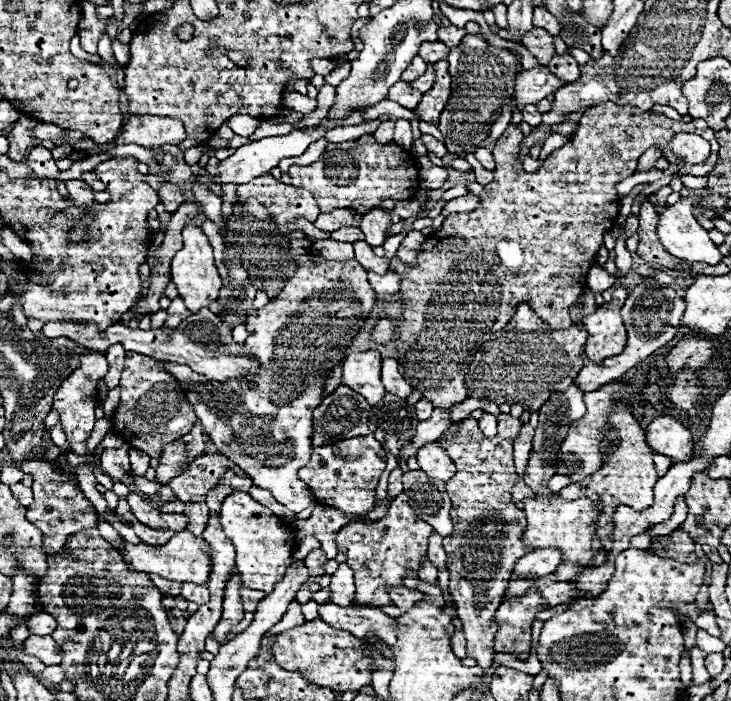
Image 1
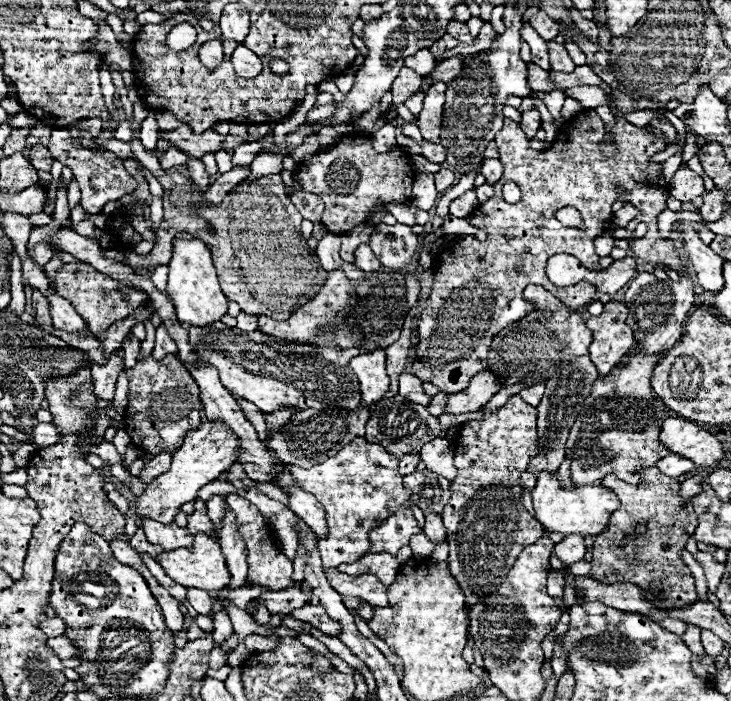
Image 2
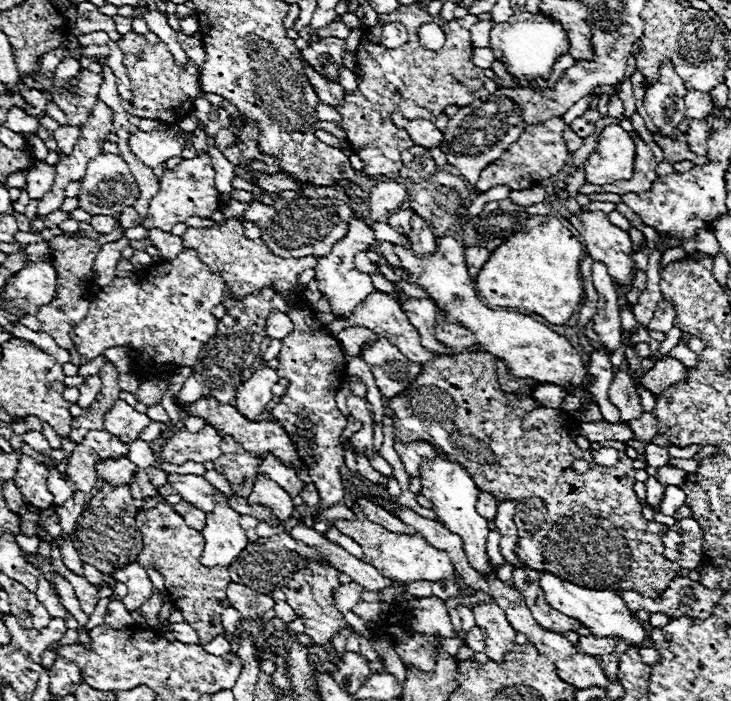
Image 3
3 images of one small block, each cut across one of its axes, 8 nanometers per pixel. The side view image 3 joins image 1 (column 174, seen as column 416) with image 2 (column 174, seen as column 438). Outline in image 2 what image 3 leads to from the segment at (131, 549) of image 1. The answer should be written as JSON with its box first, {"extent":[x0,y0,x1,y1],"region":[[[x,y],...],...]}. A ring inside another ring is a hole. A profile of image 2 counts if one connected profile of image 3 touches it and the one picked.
{"extent":[158,534,230,590],"region":[[[196,534],[194,538],[194,550],[186,550],[186,548],[176,548],[170,552],[164,552],[158,556],[158,562],[162,564],[162,568],[166,570],[166,574],[186,586],[186,588],[200,588],[200,590],[222,590],[226,588],[226,584],[230,584],[230,572],[226,566],[226,558],[220,550],[220,544],[216,538],[212,538],[210,534]]]}

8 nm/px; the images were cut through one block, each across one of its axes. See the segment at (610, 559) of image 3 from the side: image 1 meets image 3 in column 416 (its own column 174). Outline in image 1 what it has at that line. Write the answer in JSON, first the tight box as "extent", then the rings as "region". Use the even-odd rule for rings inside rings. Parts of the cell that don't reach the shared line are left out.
{"extent":[112,352,198,458],"region":[[[126,352],[120,392],[120,406],[112,418],[114,430],[118,430],[132,448],[146,452],[150,458],[160,458],[162,446],[188,434],[198,420],[178,380],[170,376],[170,372],[164,372],[164,362],[148,356]]]}

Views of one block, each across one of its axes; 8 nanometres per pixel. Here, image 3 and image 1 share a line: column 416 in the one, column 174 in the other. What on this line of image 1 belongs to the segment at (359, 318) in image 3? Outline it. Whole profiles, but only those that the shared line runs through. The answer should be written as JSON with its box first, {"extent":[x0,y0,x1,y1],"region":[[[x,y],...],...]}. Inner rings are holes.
{"extent":[42,308,258,382],"region":[[[202,308],[198,314],[188,316],[174,332],[168,332],[164,328],[156,330],[132,330],[124,324],[114,324],[106,328],[104,332],[98,330],[96,324],[72,324],[72,322],[48,322],[42,332],[48,338],[60,338],[66,336],[86,348],[106,352],[112,344],[122,344],[130,352],[140,352],[144,356],[150,356],[158,362],[176,362],[186,364],[198,374],[204,374],[208,380],[226,382],[226,380],[242,380],[252,374],[258,374],[258,360],[252,356],[242,356],[244,344],[236,344],[232,340],[232,330],[208,308]]]}

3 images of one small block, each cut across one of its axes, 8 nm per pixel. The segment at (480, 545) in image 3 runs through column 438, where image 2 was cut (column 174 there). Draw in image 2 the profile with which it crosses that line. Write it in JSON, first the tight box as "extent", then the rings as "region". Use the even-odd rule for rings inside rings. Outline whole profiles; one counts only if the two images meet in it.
{"extent":[134,420,238,524],"region":[[[206,420],[200,428],[190,430],[184,438],[184,444],[174,452],[172,466],[168,472],[156,476],[146,490],[134,500],[134,514],[138,520],[150,518],[162,524],[172,524],[176,514],[180,512],[180,506],[186,502],[196,500],[196,492],[216,480],[224,470],[228,470],[238,460],[238,436],[222,422],[210,422]]]}

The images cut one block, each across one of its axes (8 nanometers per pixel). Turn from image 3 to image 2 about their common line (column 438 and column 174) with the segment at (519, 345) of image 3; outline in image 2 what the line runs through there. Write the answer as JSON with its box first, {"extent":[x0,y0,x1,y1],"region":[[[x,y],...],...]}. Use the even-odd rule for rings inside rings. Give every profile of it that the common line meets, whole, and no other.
{"extent":[166,238,228,328],"region":[[[174,238],[172,244],[174,244],[174,256],[168,264],[170,272],[168,272],[166,292],[170,294],[170,300],[174,302],[178,322],[188,324],[188,326],[198,326],[198,328],[220,322],[228,310],[228,298],[224,296],[218,284],[218,276],[212,264],[210,250],[206,248],[202,240],[196,240],[196,238],[192,240]]]}

